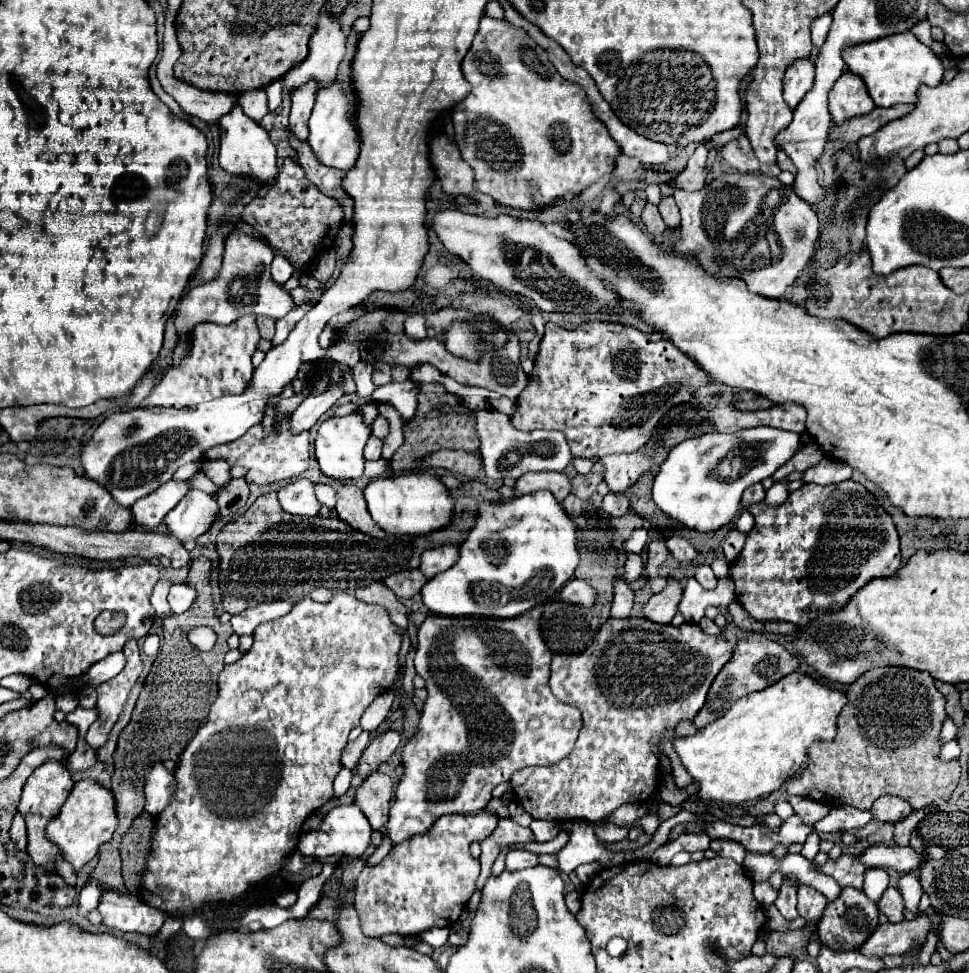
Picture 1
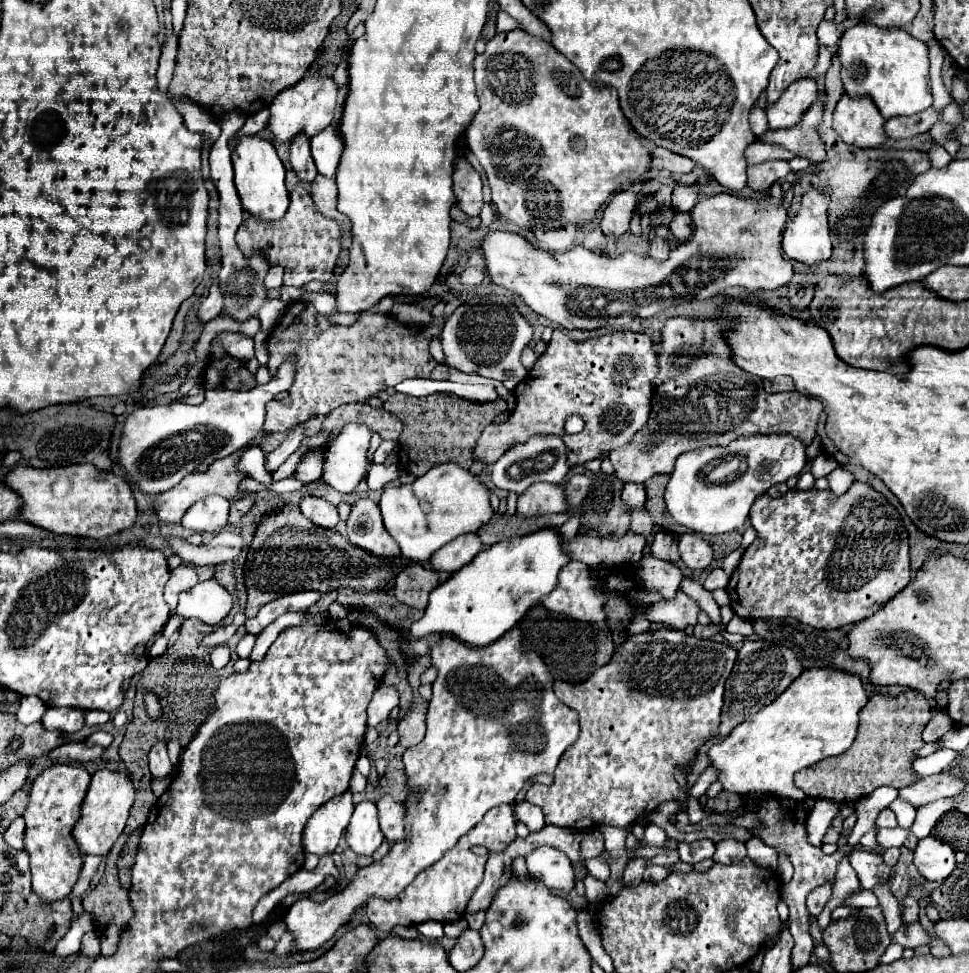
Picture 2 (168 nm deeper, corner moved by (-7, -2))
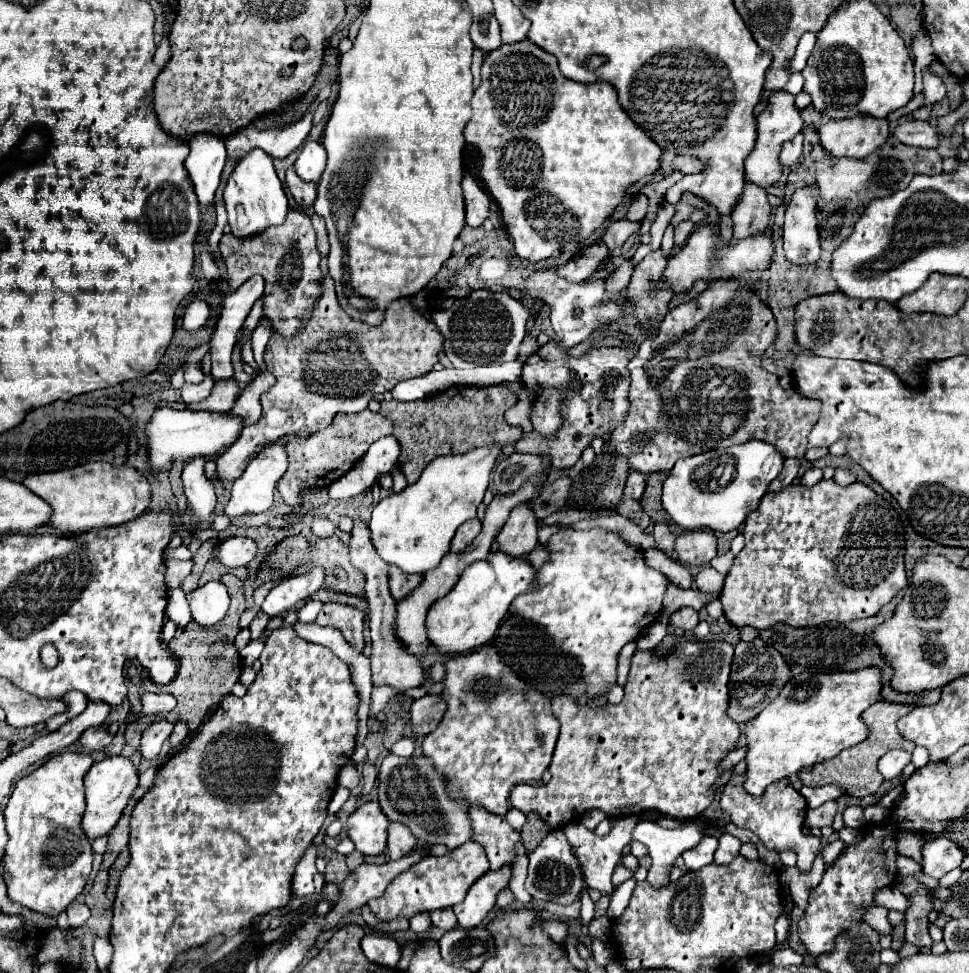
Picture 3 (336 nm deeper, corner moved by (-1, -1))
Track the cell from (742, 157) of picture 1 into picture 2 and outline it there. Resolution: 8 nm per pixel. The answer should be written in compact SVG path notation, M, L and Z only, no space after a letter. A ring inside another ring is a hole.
M754 141L748 149L746 149L746 161L748 165L756 165L756 163L764 163L764 161L776 161L776 159L784 159L790 161L796 155L780 145L768 145L762 141Z

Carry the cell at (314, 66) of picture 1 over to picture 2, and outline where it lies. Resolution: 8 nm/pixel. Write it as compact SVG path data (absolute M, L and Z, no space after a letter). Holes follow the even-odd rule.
M308 77L304 81L298 81L296 85L282 91L274 99L270 107L270 119L268 119L266 129L270 129L272 137L278 143L292 141L298 133L308 133L308 137L314 137L316 133L320 133L324 127L330 125L334 107L336 107L336 93L338 93L338 87L334 85L332 79Z

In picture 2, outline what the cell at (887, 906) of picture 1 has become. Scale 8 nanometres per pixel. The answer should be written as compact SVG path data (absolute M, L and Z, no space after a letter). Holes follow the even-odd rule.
M914 897L904 899L904 923L916 923L918 921L918 901Z

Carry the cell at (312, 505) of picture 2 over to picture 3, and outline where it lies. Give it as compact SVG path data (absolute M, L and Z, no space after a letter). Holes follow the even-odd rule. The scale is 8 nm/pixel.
M314 518L312 520L312 532L318 536L318 538L328 538L334 534L334 524L328 520L328 518Z

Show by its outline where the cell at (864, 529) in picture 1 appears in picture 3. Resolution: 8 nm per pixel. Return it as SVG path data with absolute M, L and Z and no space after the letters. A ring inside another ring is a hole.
M820 480L816 486L800 486L800 484L790 484L782 488L780 492L772 494L768 492L762 496L756 512L750 512L746 518L746 528L742 532L746 536L746 546L742 552L734 558L734 564L726 576L724 588L720 592L720 602L724 606L724 616L728 618L730 624L736 628L740 626L754 626L758 630L770 628L778 622L790 624L790 626L816 626L824 622L852 622L856 618L868 618L874 616L884 604L888 604L902 588L906 588L906 572L904 572L904 528L902 522L896 514L896 510L882 498L878 496L872 488L868 488L862 482L854 482L850 486L838 486L834 480Z

